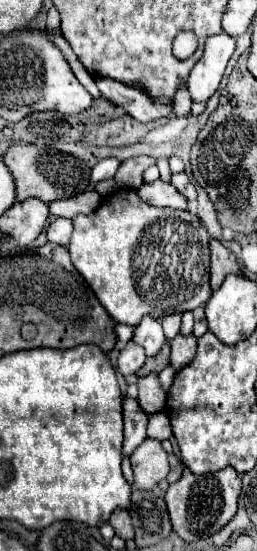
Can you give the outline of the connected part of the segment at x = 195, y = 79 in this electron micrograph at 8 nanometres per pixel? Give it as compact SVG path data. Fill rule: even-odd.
M225 32L207 38L203 56L193 66L193 72L189 72L187 80L187 88L193 102L207 102L215 94L233 50L235 38L227 36Z

